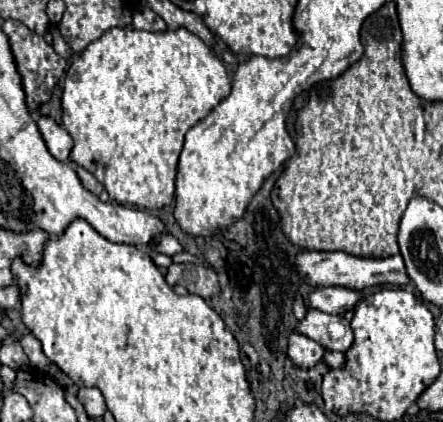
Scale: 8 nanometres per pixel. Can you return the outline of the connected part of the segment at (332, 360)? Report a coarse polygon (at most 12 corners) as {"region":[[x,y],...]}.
{"region":[[326,350],[324,362],[330,368],[344,366],[344,354]]}

